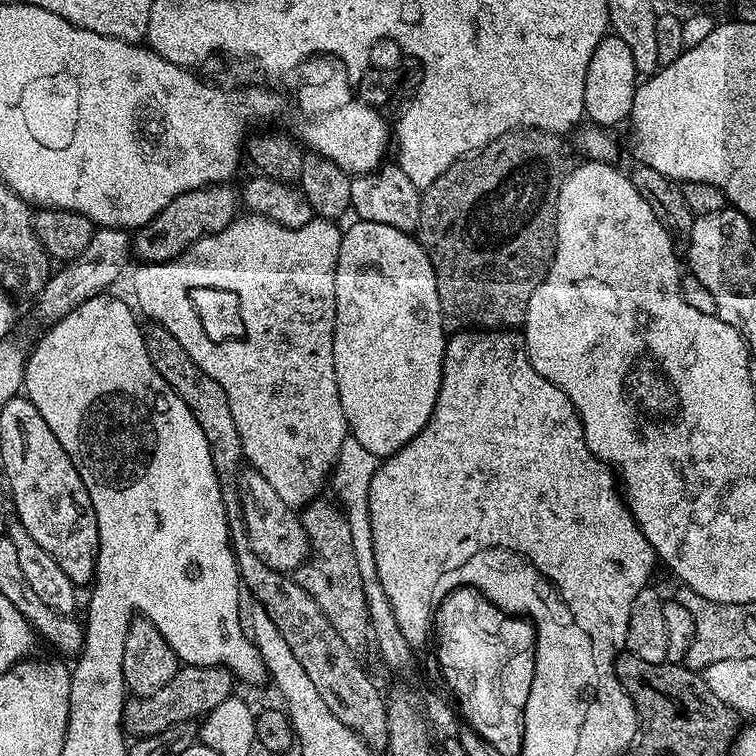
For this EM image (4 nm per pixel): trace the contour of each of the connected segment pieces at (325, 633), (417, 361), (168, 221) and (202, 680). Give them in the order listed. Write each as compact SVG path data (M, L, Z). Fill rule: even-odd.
M152 322L147 325L144 341L146 350L150 354L150 362L154 362L154 370L166 378L166 382L190 406L190 414L194 414L194 422L202 426L202 434L206 434L206 442L210 446L210 458L214 462L216 476L220 479L222 490L222 506L228 515L229 526L236 540L236 549L239 557L236 559L237 570L245 589L248 588L261 600L262 610L276 626L282 638L286 638L286 646L294 653L294 658L302 662L302 670L314 682L322 702L330 706L334 718L342 722L342 726L350 726L350 730L357 732L362 739L382 738L388 736L387 708L385 697L380 697L376 684L364 673L362 665L356 661L357 653L348 648L346 642L339 637L337 630L330 624L326 614L318 606L315 598L301 586L291 575L276 572L262 558L252 556L245 548L242 502L240 501L240 478L245 467L244 447L242 438L238 434L238 426L234 422L234 414L230 414L230 402L226 390L210 378L182 350L178 338L170 334L162 325Z
M416 243L416 260L420 260L420 264L400 264L400 268L352 268L352 272L344 272L344 276L334 274L334 374L338 382L338 398L342 402L349 433L377 458L393 456L426 427L440 389L446 336L396 336L394 328L396 294L418 294L418 286L410 286L414 290L406 288L406 272L430 274L432 268L420 243Z
M231 183L209 184L207 188L190 190L186 194L178 194L166 210L158 213L149 224L143 228L135 229L130 240L130 248L137 261L146 264L165 264L167 260L177 260L191 244L196 244L203 240L209 233L227 232L231 229L237 219L238 211L241 207L237 189ZM200 204L208 204L208 212L200 208Z
M190 664L182 666L162 686L162 690L154 690L154 694L149 696L132 696L124 702L124 731L134 735L133 737L146 737L158 734L166 730L167 727L174 726L176 723L199 721L207 716L214 706L224 702L226 698L233 695L234 677L228 668L221 668L219 664L214 666L198 666Z

